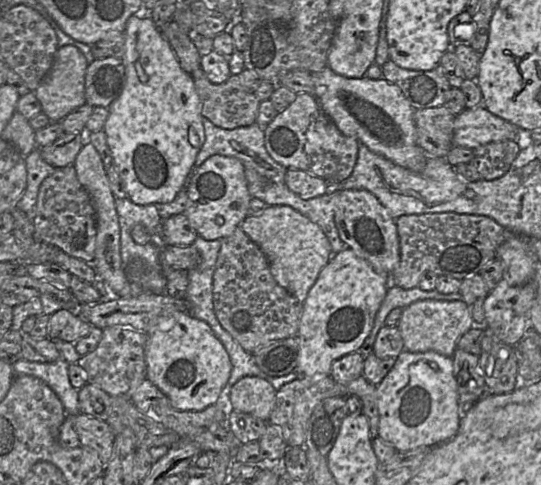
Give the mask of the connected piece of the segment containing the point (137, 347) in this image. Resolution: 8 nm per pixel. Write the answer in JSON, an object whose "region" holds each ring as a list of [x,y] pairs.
{"region":[[[116,325],[103,329],[97,348],[78,361],[87,374],[87,383],[110,396],[130,396],[147,379],[145,346],[148,335],[130,326]]]}

